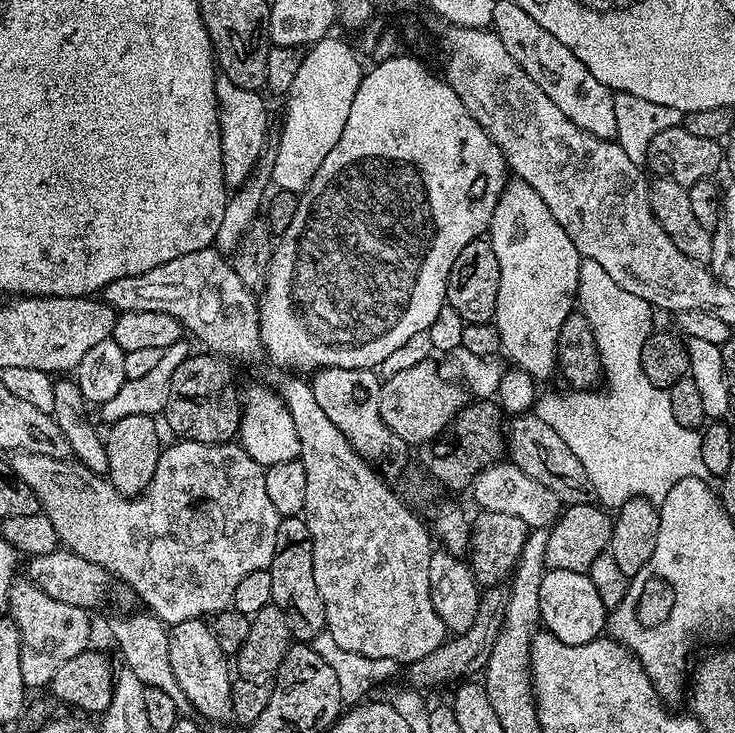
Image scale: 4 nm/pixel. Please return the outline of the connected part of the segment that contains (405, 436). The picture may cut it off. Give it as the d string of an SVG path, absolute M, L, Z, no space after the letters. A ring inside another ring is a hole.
M431 359L418 362L418 366L387 377L380 385L378 410L382 410L382 422L408 446L419 446L441 436L466 403L465 389L455 379L447 380L432 363Z

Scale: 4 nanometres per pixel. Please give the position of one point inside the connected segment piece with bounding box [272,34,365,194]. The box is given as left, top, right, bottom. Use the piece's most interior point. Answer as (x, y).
(319, 102)

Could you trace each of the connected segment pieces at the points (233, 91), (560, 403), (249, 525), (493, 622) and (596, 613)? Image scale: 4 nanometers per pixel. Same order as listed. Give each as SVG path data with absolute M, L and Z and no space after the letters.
M222 74L216 77L216 107L220 110L222 134L222 170L224 183L232 190L244 187L246 178L250 178L258 158L270 144L268 104L260 95L257 89L237 86Z
M581 259L576 294L579 311L590 322L594 342L598 342L608 396L599 396L596 390L563 390L557 396L543 393L536 401L534 415L570 446L586 474L590 474L597 494L604 492L604 436L612 436L613 509L619 510L636 496L662 501L670 494L670 486L682 482L682 478L708 480L702 463L700 432L680 425L674 418L674 406L670 406L669 389L654 386L646 378L646 370L642 370L642 346L646 346L646 338L654 330L652 305L638 298L638 294L622 290L593 260Z
M177 439L172 443L176 444L170 445L169 448L167 445L161 451L158 458L158 470L154 470L154 478L148 489L141 496L133 497L121 496L118 490L114 490L114 486L107 478L94 475L85 464L72 458L59 460L58 458L46 458L46 454L18 452L10 460L14 474L18 474L18 478L22 478L22 482L26 482L26 486L30 486L30 490L34 490L40 503L40 511L46 518L50 518L50 522L54 522L54 530L60 538L60 544L67 551L86 558L86 562L94 562L98 566L102 566L107 572L112 573L117 581L128 585L136 593L137 601L153 616L158 617L169 626L187 620L208 618L217 612L225 611L232 603L232 595L234 589L238 587L238 582L242 582L242 578L246 578L246 574L263 572L272 564L278 538L278 526L282 519L278 510L274 510L274 505L266 494L265 465L254 462L254 458L250 458L248 451L240 447L239 443L207 444L182 439Z
M504 586L484 588L474 626L470 626L470 630L459 633L458 638L445 639L444 645L426 654L426 658L415 660L413 664L407 665L407 683L414 689L427 690L426 688L440 688L451 680L460 682L465 678L475 677L472 676L475 672L476 675L483 673L484 667L488 665L490 650L494 650L494 642L498 642L498 634L502 630L504 611L508 605L508 591L509 589Z
M574 570L545 571L540 591L540 624L554 634L558 642L566 642L570 646L582 646L605 631L606 609L588 575Z

